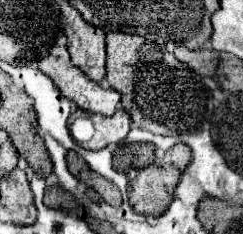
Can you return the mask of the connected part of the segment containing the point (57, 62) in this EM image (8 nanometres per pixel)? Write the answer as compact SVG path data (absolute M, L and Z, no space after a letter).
M54 45L40 61L40 71L58 85L64 97L74 101L84 111L114 115L120 107L120 93L90 81L76 65L72 65L66 47Z

